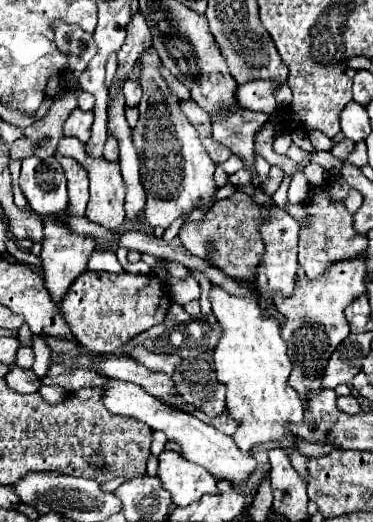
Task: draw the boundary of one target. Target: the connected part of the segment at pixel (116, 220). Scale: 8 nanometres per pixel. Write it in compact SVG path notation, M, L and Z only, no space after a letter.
M62 137L58 145L58 155L72 157L80 161L80 165L88 171L90 179L90 201L86 207L86 217L92 223L98 223L106 229L118 229L124 223L124 181L120 175L120 165L116 161L108 161L104 157L92 157L86 153L86 143L82 143L76 137Z

